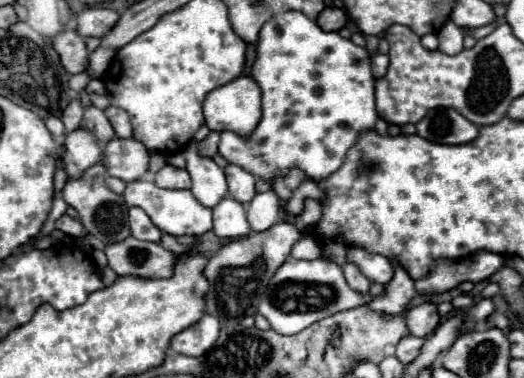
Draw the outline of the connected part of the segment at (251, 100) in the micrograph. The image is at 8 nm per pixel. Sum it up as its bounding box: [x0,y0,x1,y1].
[204,76,260,136]

